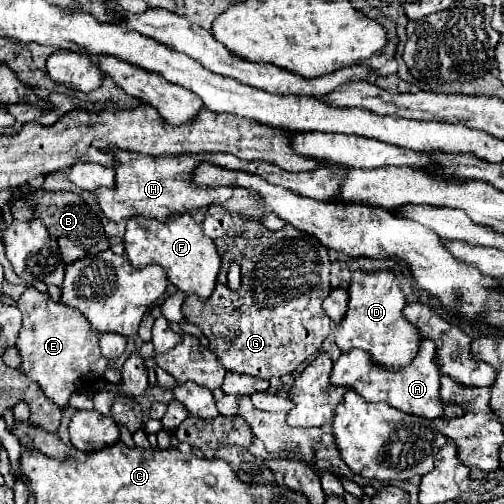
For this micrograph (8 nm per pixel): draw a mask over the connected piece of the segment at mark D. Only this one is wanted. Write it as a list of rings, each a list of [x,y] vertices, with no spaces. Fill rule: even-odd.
[[[354,271],[348,287],[350,299],[344,319],[336,325],[336,345],[342,353],[348,349],[364,349],[370,353],[370,361],[380,363],[386,369],[400,371],[406,367],[420,347],[420,333],[406,319],[402,319],[402,309],[406,305],[404,293],[400,289],[400,281],[390,271],[362,273]]]

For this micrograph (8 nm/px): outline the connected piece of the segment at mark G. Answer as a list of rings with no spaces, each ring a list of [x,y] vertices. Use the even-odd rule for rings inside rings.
[[[210,205],[210,207],[208,207],[208,213],[206,213],[206,219],[204,219],[202,229],[204,229],[204,233],[214,241],[218,255],[222,255],[222,265],[220,265],[216,289],[214,289],[214,293],[212,293],[210,299],[198,299],[198,297],[194,297],[194,295],[192,295],[192,297],[188,295],[188,297],[184,299],[184,305],[182,305],[182,315],[184,315],[184,319],[186,319],[188,323],[196,325],[196,327],[208,337],[208,341],[210,341],[208,349],[218,355],[218,359],[220,359],[220,363],[226,367],[226,371],[246,373],[246,375],[262,377],[262,379],[270,379],[270,377],[274,377],[274,375],[276,375],[276,377],[282,377],[282,375],[294,373],[310,355],[318,353],[318,349],[322,347],[324,339],[326,339],[326,337],[330,335],[330,331],[332,331],[332,329],[330,329],[330,319],[328,319],[328,315],[326,315],[324,309],[322,309],[322,301],[324,301],[324,299],[328,297],[328,293],[330,293],[330,265],[332,265],[332,261],[330,261],[330,257],[328,257],[328,249],[322,247],[322,243],[318,243],[312,235],[305,235],[290,225],[286,225],[276,232],[271,231],[268,227],[264,227],[262,223],[246,221],[246,219],[242,219],[237,213],[228,211],[228,209],[220,207],[220,205]],[[232,261],[240,265],[240,281],[242,281],[242,283],[240,283],[238,289],[228,289],[226,273],[228,273],[228,267],[230,267]]]

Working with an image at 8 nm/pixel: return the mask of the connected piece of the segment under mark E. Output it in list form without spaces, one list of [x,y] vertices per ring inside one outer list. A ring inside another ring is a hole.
[[[28,287],[16,305],[22,311],[22,329],[16,341],[22,357],[18,371],[38,383],[48,399],[56,405],[66,405],[74,389],[84,389],[88,383],[102,379],[108,359],[102,357],[98,337],[92,333],[90,323],[76,309],[54,303],[34,287]]]

